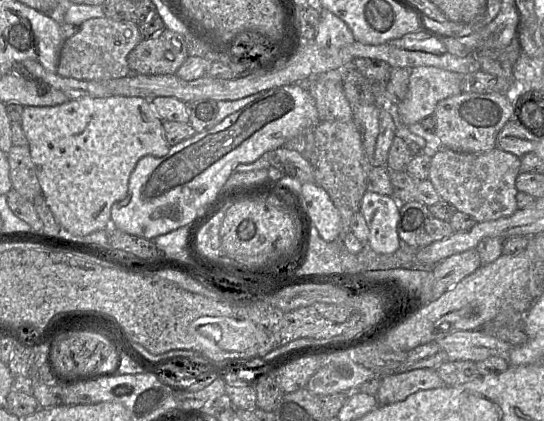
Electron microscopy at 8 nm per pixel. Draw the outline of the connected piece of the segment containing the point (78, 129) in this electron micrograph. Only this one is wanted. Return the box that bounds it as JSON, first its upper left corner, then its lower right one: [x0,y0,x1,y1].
[21,96,171,236]

